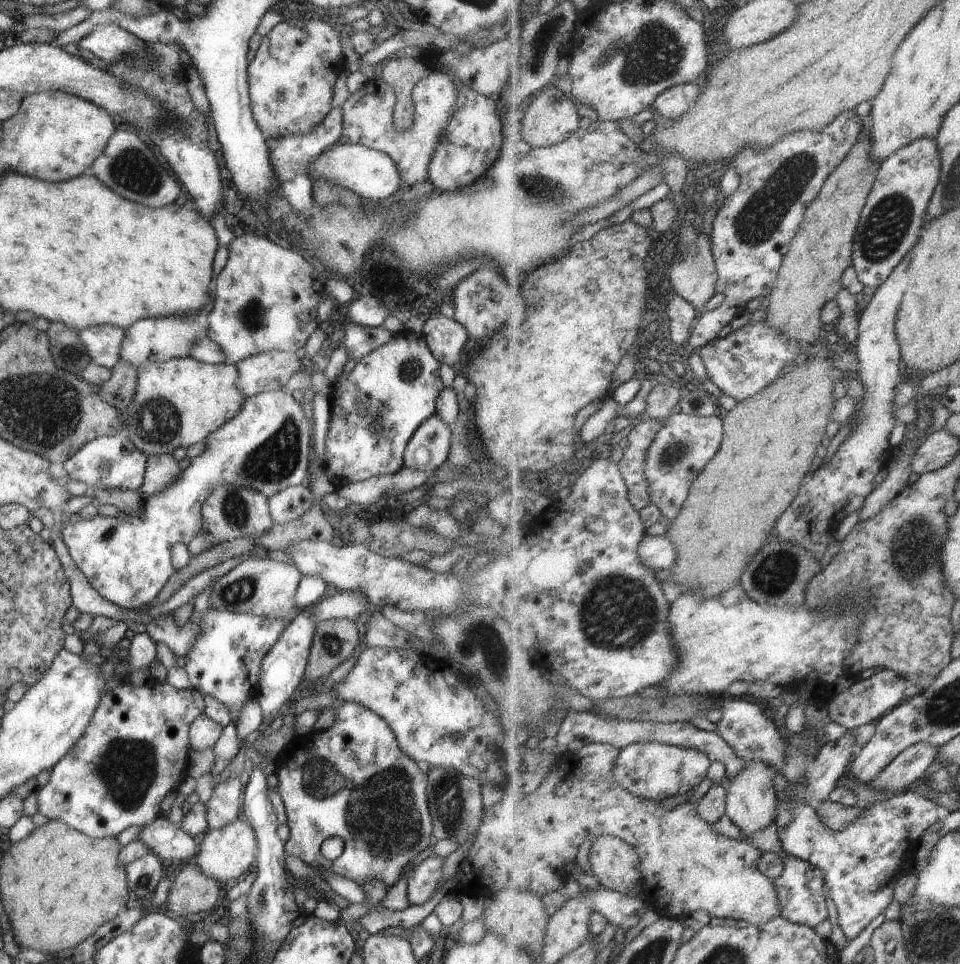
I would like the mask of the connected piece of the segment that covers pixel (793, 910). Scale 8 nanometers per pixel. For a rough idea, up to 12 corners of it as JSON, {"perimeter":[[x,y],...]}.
{"perimeter":[[797,856],[774,881],[781,917],[815,928],[829,918],[825,872]]}

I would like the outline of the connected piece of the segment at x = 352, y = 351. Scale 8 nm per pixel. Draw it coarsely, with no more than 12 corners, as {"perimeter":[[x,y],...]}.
{"perimeter":[[349,321],[342,345],[347,360],[359,360],[392,336],[379,327]]}

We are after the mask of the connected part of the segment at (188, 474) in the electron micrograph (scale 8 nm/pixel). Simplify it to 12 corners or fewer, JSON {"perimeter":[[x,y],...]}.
{"perimeter":[[281,389],[244,398],[143,516],[61,522],[91,587],[127,610],[174,574],[221,482],[301,485],[312,426]]}

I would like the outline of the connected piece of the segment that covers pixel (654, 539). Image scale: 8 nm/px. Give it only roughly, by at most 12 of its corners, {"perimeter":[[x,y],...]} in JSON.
{"perimeter":[[666,535],[646,536],[639,556],[647,568],[670,570],[677,552]]}

